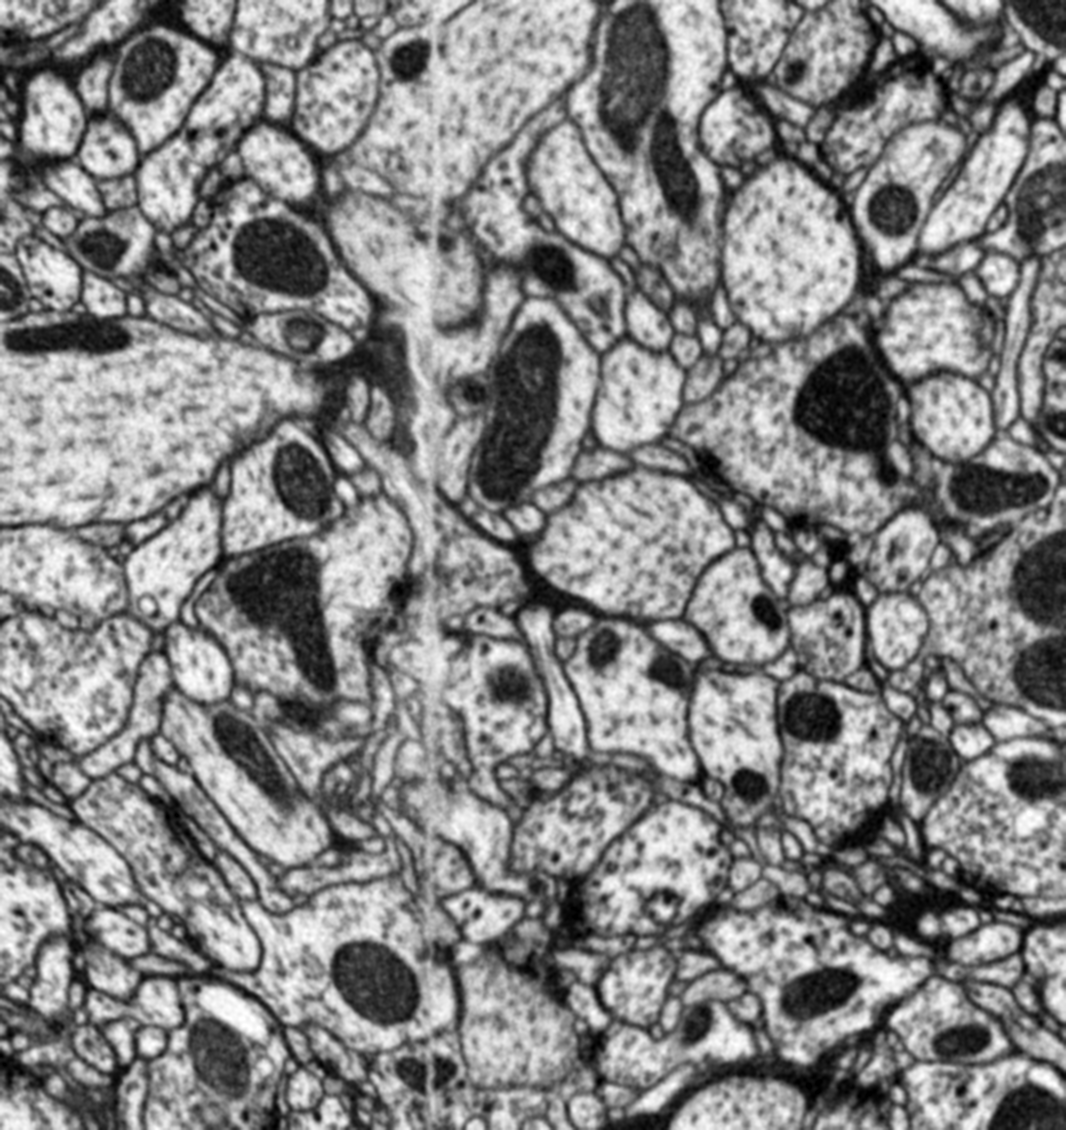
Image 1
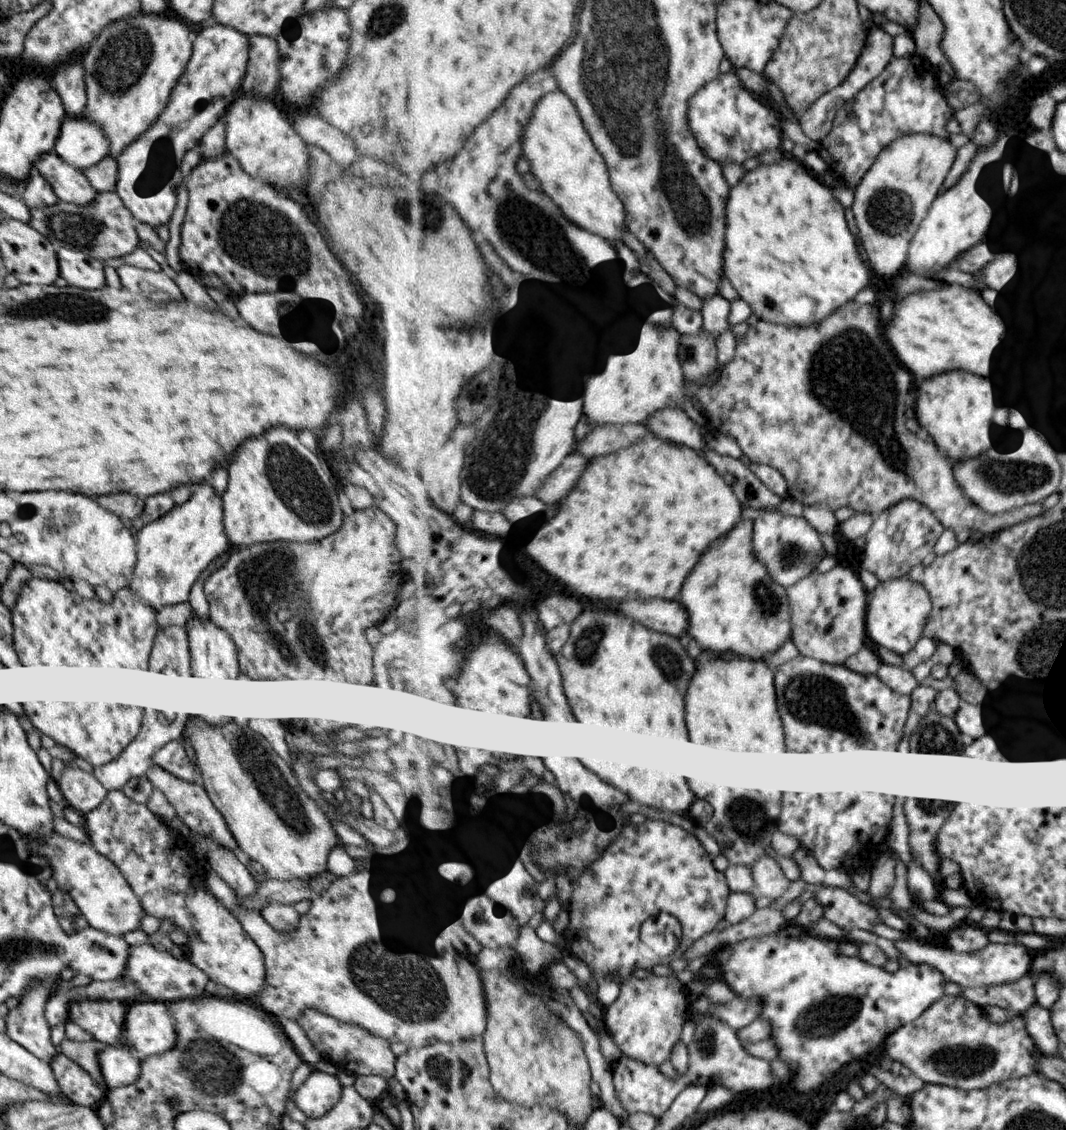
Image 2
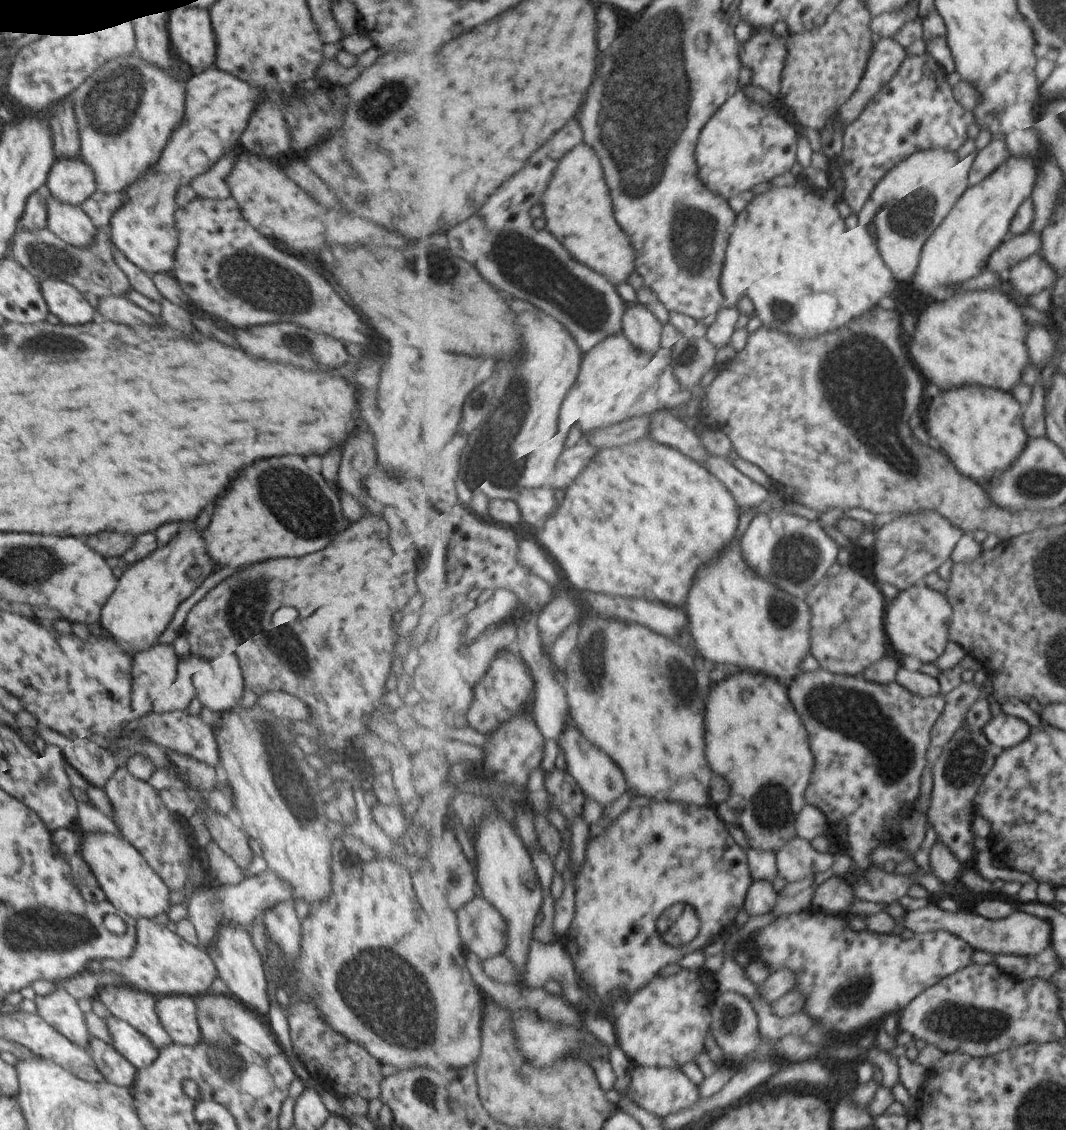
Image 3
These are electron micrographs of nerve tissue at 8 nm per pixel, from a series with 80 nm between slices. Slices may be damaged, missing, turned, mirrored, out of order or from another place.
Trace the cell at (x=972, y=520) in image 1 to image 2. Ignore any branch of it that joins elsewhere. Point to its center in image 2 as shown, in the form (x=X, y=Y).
(x=1022, y=471)

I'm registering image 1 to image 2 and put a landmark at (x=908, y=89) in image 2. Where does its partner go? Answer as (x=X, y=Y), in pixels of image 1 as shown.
(x=909, y=84)

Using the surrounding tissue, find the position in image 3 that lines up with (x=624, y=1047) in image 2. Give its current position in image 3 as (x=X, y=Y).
(x=638, y=1049)

